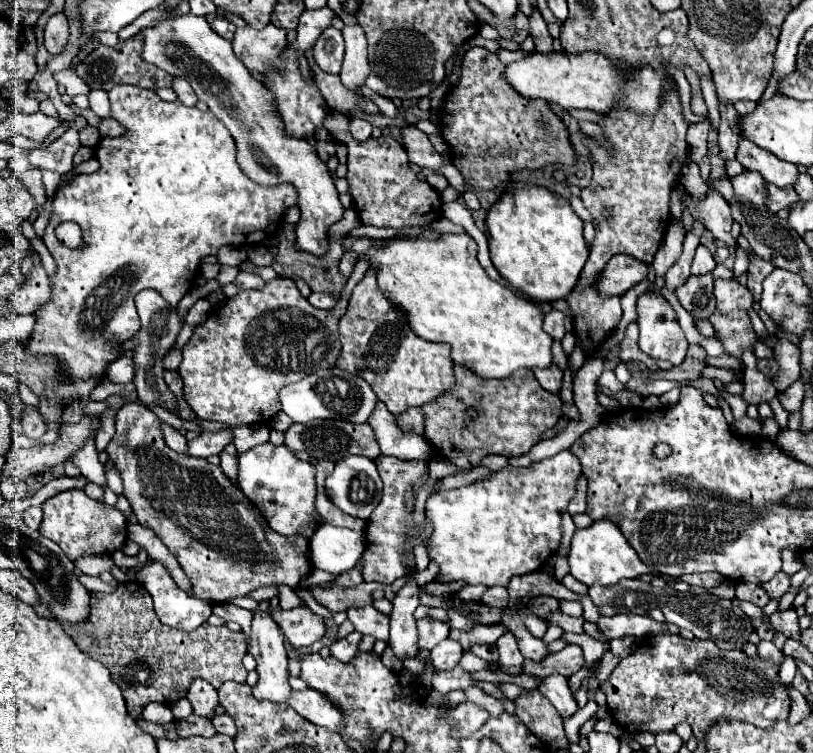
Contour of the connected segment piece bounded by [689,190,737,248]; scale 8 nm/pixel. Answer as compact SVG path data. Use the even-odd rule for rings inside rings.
M709 190L705 200L701 200L701 202L689 200L689 210L697 218L701 218L701 222L707 226L707 230L715 238L723 240L731 248L737 246L737 242L735 242L735 238L731 234L731 224L733 224L731 210L729 210L729 204L723 200L723 196L719 192Z

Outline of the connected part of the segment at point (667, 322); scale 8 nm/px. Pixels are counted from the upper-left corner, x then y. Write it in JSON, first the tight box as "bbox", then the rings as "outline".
{"bbox":[637,292,689,362],"outline":[[[653,292],[639,296],[637,314],[641,332],[639,348],[655,360],[683,362],[689,342],[677,322],[675,312],[663,300],[663,296],[655,296]]]}

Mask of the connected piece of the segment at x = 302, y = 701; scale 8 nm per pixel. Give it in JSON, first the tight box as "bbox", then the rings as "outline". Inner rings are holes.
{"bbox":[287,688,341,734],"outline":[[[307,688],[301,692],[293,692],[287,704],[295,708],[305,720],[341,734],[341,710],[329,704],[329,698],[325,698],[325,694],[321,694],[319,690]]]}

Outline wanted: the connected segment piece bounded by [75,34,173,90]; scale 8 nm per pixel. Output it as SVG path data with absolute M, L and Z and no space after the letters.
M139 34L129 38L127 42L119 42L115 48L107 48L103 44L97 46L97 50L93 50L85 60L81 60L75 66L77 76L91 88L101 88L101 90L111 90L117 84L135 84L141 88L163 88L163 86L171 86L173 76L163 72L161 68L147 64L141 60L141 38Z

